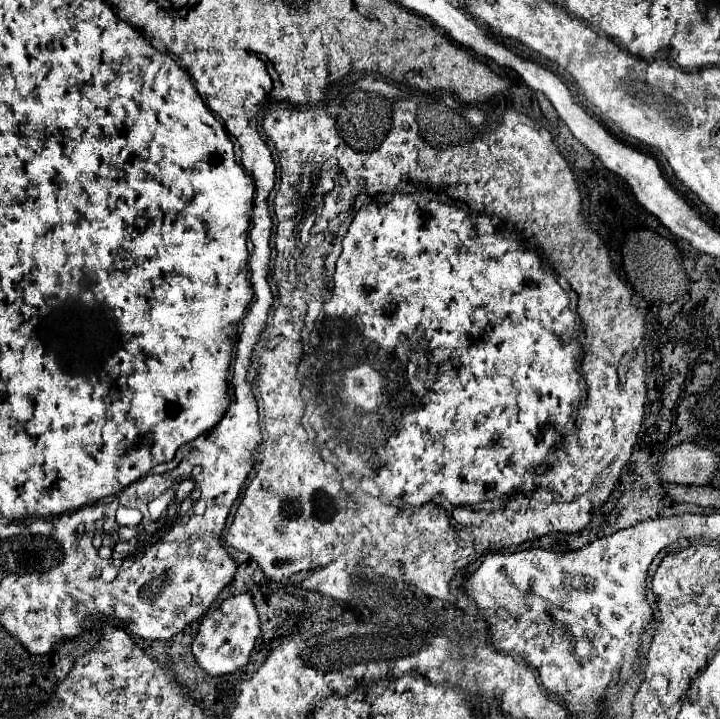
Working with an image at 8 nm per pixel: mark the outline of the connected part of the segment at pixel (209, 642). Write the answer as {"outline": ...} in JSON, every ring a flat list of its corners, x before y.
{"outline":[[242,593,222,601,222,605,216,611,212,611,202,619,198,633,192,641,192,653,200,669,212,677,234,673,248,663,258,633,260,633,260,621,252,605,252,597,248,593]]}

